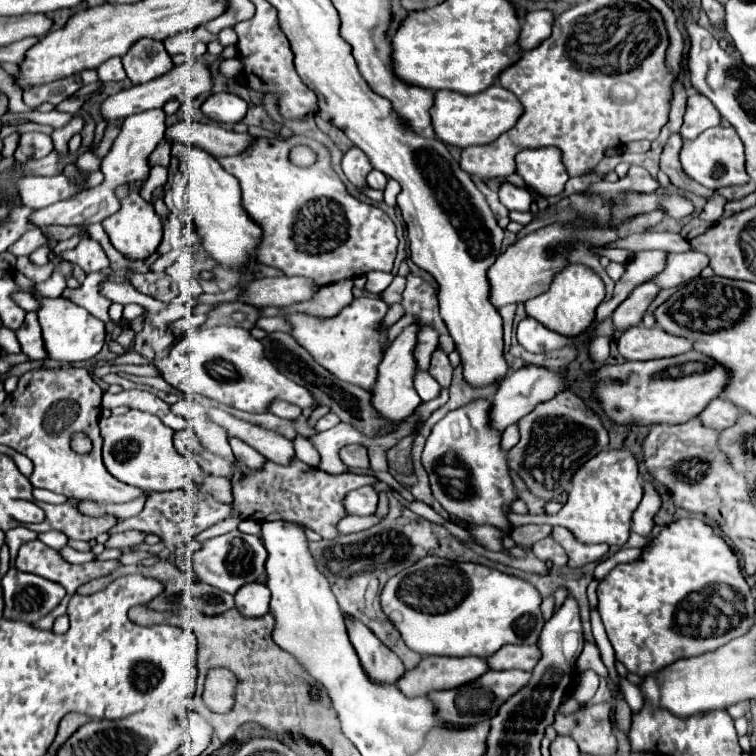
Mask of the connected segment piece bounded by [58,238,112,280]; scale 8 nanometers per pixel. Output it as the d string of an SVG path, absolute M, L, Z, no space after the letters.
M84 238L76 248L58 254L58 258L68 260L68 262L72 262L72 264L78 264L80 268L84 268L86 274L102 270L102 272L106 272L108 278L112 280L108 258L106 258L104 250L100 248L100 244L98 244L94 238Z

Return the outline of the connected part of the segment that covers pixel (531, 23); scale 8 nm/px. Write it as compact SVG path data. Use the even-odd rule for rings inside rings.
M550 10L530 12L526 16L526 22L524 22L522 34L520 34L522 50L532 50L540 42L544 42L552 32L552 24L554 24L554 14Z

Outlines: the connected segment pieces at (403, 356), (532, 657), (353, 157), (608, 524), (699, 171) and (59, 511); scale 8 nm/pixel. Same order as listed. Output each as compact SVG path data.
M418 324L408 326L392 342L392 346L384 354L384 360L378 366L378 380L376 380L376 384L372 388L372 404L374 404L374 408L378 408L378 412L382 412L382 416L386 416L386 420L404 420L422 402L420 396L414 390L414 384L412 384L412 376L416 372L416 360L414 360L412 352L414 352L414 346L416 346L418 330L420 330Z
M504 646L488 658L490 670L532 670L540 660L538 646Z
M352 146L352 148L344 154L344 158L342 158L342 170L344 170L346 178L348 178L354 186L362 188L362 186L366 184L368 172L372 170L372 164L370 164L368 156L366 156L360 148Z
M604 450L598 456L590 458L576 474L574 480L570 482L572 488L568 492L566 504L556 516L542 516L540 524L550 524L550 526L564 526L568 528L580 542L586 544L598 544L606 542L610 546L624 546L630 534L630 524L632 524L632 512L638 508L642 500L642 482L638 478L638 460L634 458L632 452L628 450Z
M714 126L702 132L696 140L684 140L680 150L680 162L684 172L700 182L702 186L710 190L718 190L722 186L734 186L734 184L746 184L750 182L746 168L744 168L744 144L734 132L732 126Z
M68 498L64 504L38 504L44 508L46 518L38 524L27 524L27 528L34 532L48 532L48 530L60 530L68 538L74 540L94 540L98 534L108 532L118 518L116 516L86 516L78 510L78 500Z

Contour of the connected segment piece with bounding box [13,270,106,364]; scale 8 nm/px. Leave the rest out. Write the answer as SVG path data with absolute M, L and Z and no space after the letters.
M17 270L13 277L18 286L42 302L42 308L38 310L38 318L40 318L40 326L42 326L46 352L48 352L50 358L54 358L58 362L72 364L72 362L90 360L102 350L102 346L106 344L106 330L104 330L104 324L98 318L94 318L90 312L86 312L84 308L76 306L74 302L70 302L66 298L38 296L34 289L35 283Z

